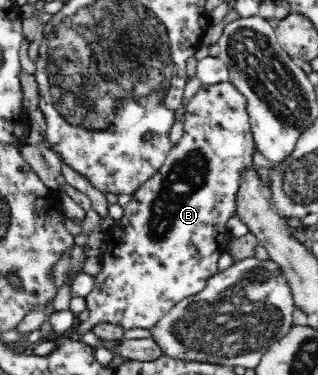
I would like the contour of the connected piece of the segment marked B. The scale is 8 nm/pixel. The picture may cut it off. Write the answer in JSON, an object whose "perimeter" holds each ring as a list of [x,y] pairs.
{"perimeter":[[[229,80],[220,82],[213,85],[201,85],[199,90],[190,98],[186,104],[186,113],[183,126],[183,136],[177,144],[172,146],[170,152],[167,154],[167,158],[163,166],[158,172],[147,180],[147,183],[143,184],[135,194],[131,195],[131,200],[124,207],[123,217],[115,222],[115,226],[109,227],[105,230],[106,246],[98,257],[101,263],[101,271],[95,278],[95,286],[93,290],[87,294],[86,304],[88,306],[89,316],[87,320],[82,323],[77,322],[72,325],[70,331],[71,339],[77,339],[82,341],[82,337],[85,333],[92,331],[92,328],[96,324],[111,323],[124,330],[131,330],[131,328],[145,328],[150,330],[173,308],[180,300],[187,299],[190,296],[197,295],[205,288],[207,278],[213,276],[218,271],[218,257],[221,253],[227,250],[232,234],[227,228],[227,220],[231,216],[236,214],[236,199],[239,196],[239,188],[241,188],[241,182],[243,182],[243,176],[245,172],[249,172],[249,169],[254,168],[253,158],[256,153],[256,145],[250,130],[249,113],[247,113],[247,99],[243,96],[242,92]]]}

